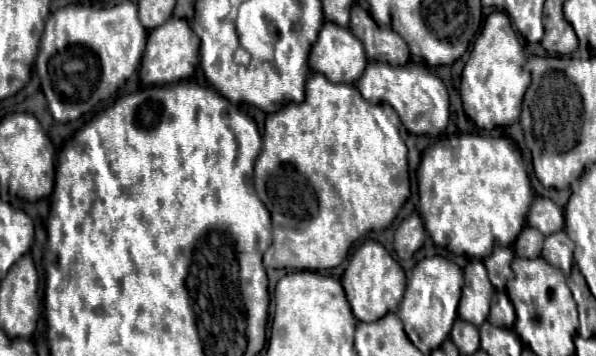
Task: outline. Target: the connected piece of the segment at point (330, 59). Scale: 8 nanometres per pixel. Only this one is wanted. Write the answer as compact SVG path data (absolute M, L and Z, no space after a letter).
M325 22L317 44L313 44L309 66L333 82L353 84L361 78L365 64L367 56L363 44L353 36L353 32Z

